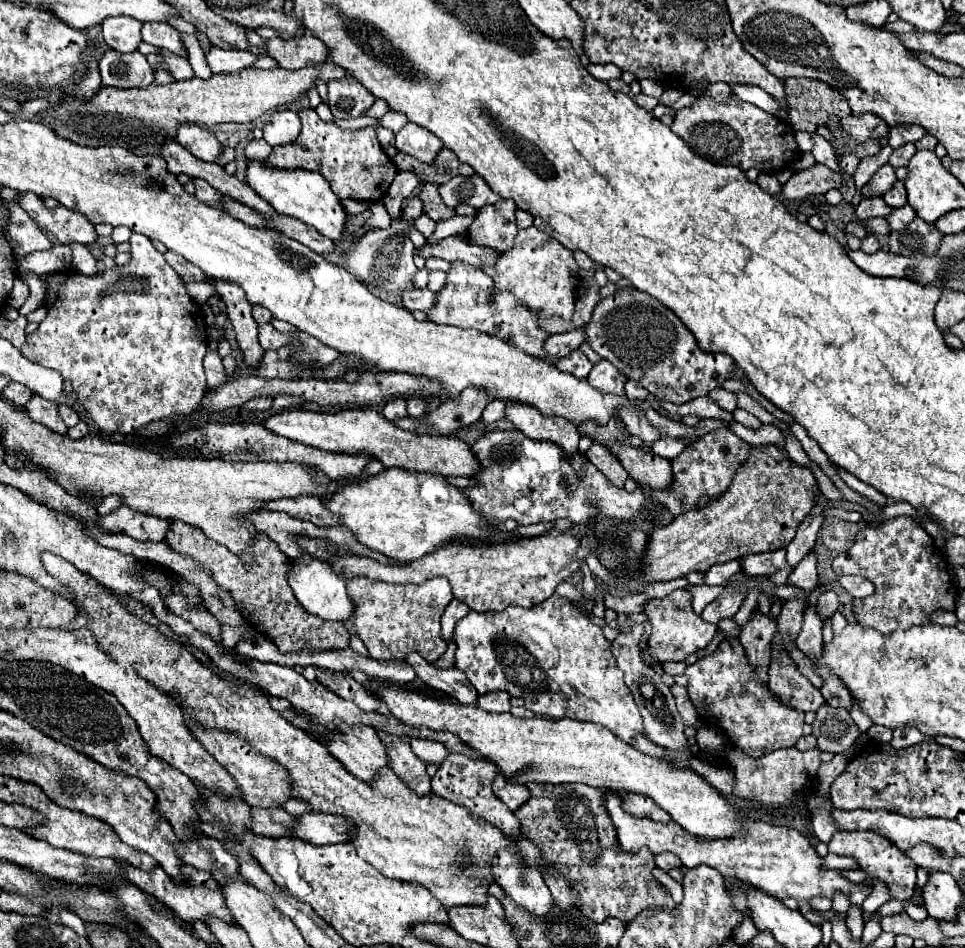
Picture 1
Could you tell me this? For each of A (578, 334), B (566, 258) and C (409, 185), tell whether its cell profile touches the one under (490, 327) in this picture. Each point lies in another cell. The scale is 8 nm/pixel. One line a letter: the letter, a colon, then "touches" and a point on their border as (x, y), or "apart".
A: touches (543, 346)
B: touches (515, 297)
C: apart

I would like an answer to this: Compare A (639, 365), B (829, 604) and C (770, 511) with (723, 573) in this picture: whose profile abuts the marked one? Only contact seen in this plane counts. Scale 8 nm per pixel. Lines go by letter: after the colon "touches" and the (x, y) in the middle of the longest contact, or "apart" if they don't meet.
A: apart
B: apart
C: touches (722, 563)

